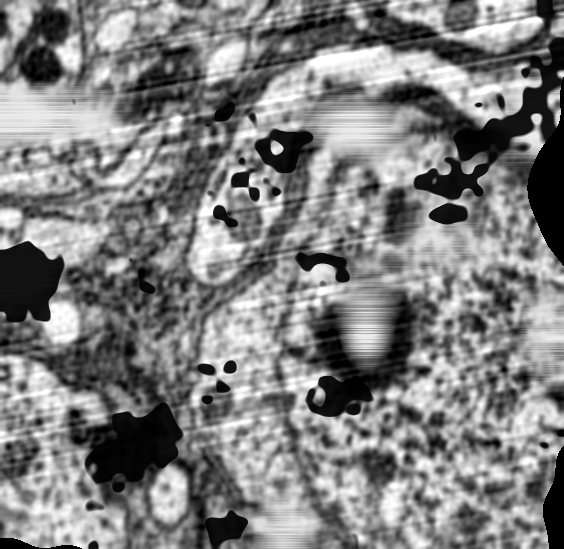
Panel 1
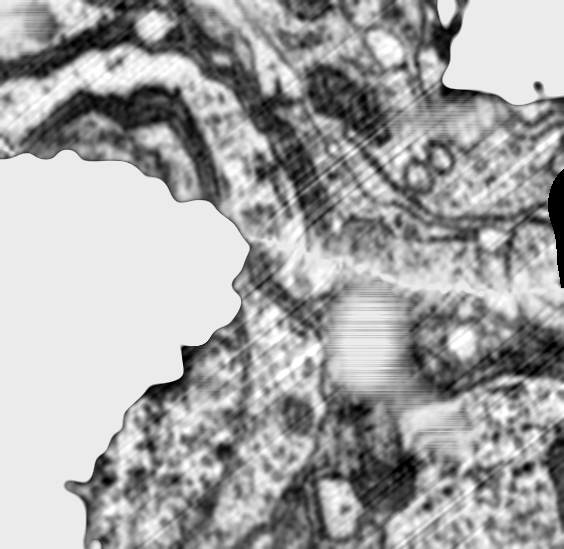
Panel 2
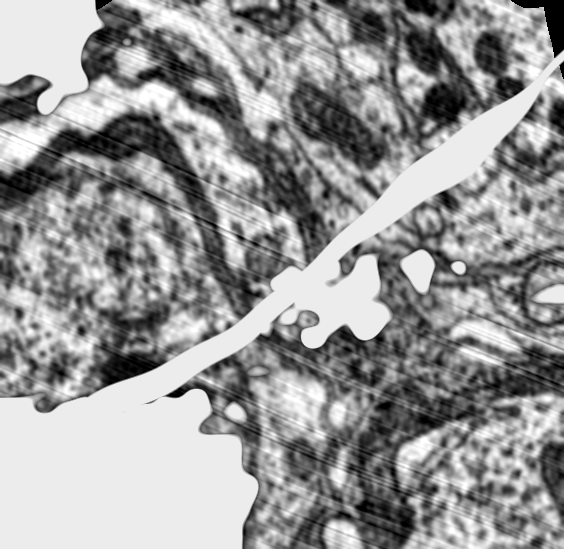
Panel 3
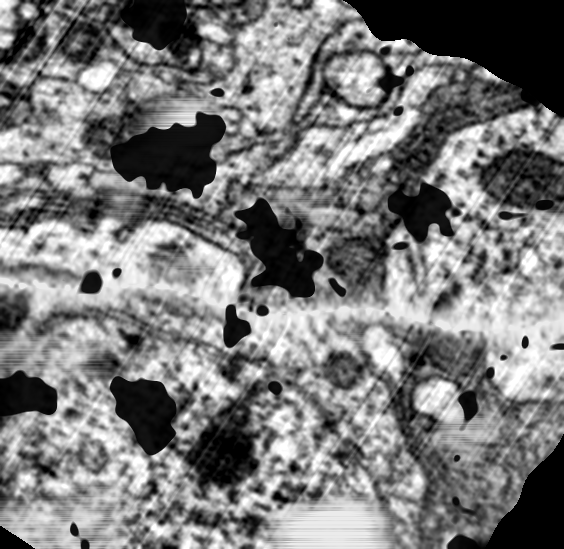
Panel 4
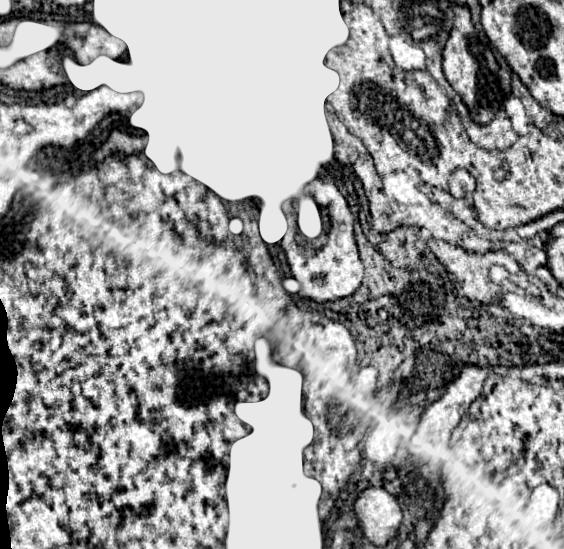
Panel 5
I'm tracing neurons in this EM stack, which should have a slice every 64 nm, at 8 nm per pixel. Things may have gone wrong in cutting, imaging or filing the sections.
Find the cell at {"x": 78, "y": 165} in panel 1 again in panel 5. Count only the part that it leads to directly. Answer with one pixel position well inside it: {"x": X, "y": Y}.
{"x": 462, "y": 183}

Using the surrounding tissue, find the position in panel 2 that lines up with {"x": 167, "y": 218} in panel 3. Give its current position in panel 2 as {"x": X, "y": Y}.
{"x": 174, "y": 179}

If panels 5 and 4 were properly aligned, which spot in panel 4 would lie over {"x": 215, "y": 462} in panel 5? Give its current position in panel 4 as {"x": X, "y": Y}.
{"x": 289, "y": 491}

